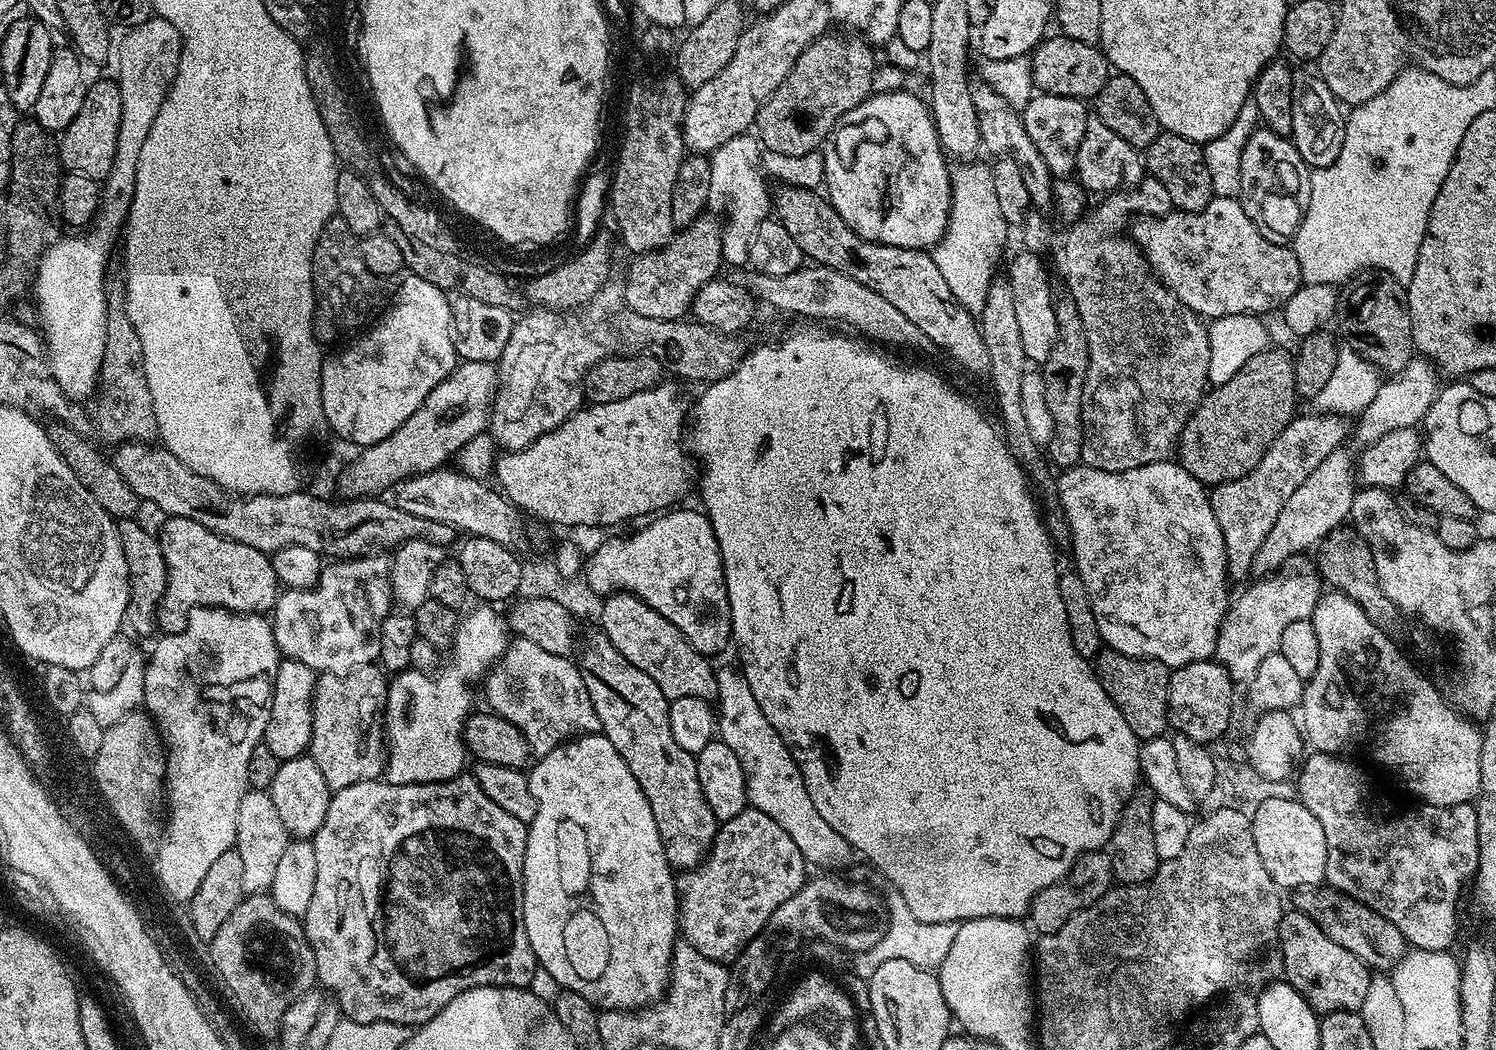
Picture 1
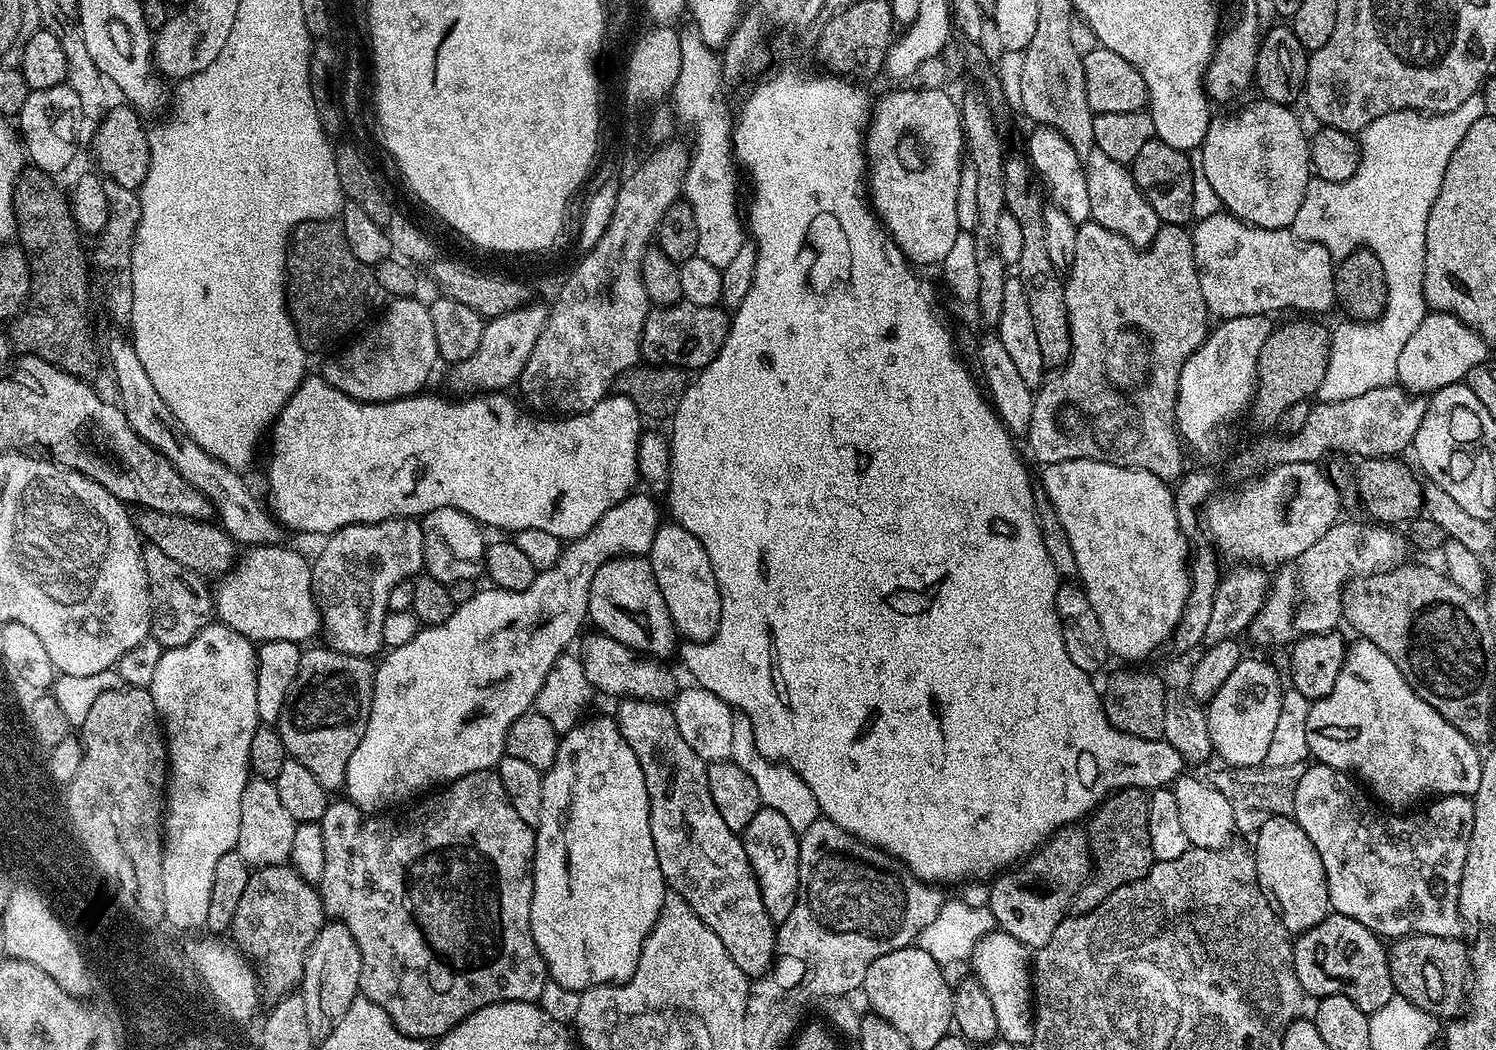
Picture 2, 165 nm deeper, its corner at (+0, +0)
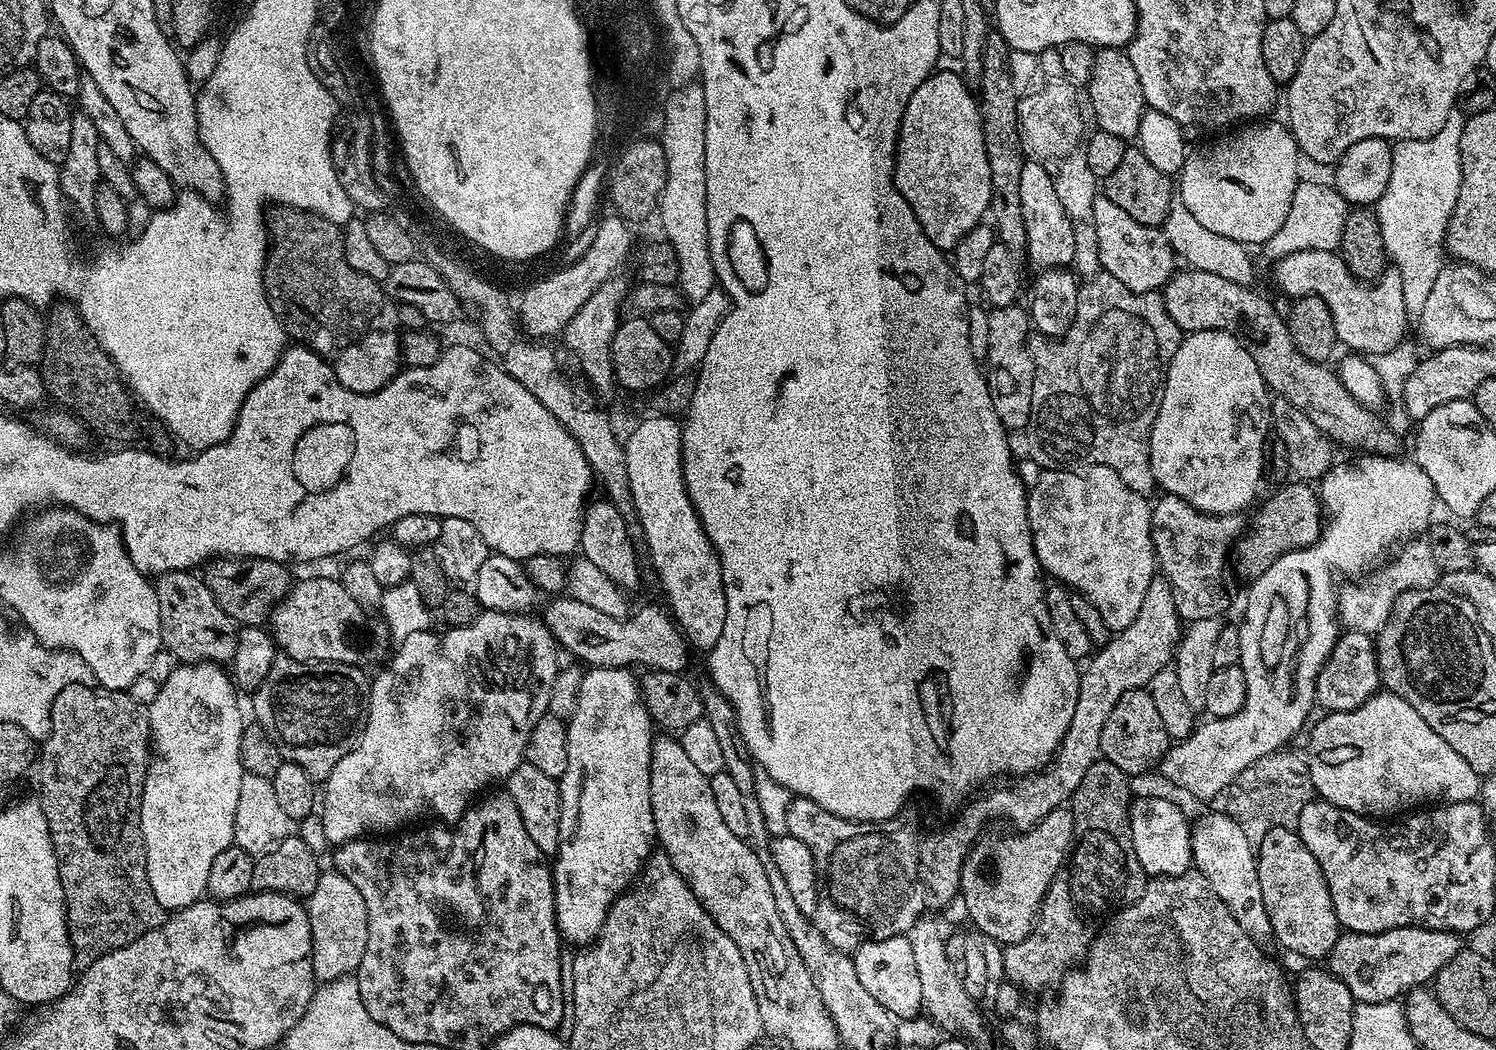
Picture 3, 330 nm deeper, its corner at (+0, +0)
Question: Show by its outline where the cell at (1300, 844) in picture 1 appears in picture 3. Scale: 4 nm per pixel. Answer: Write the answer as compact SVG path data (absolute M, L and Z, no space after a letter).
M1275 828L1262 838L1256 848L1256 865L1258 866L1258 886L1262 886L1262 902L1266 906L1266 914L1270 914L1272 936L1288 952L1308 960L1304 962L1323 961L1334 950L1342 929L1334 914L1334 902L1330 898L1330 890L1326 886L1326 878L1322 874L1322 866L1318 866L1318 858L1306 850L1306 842L1302 842L1300 833L1295 828Z

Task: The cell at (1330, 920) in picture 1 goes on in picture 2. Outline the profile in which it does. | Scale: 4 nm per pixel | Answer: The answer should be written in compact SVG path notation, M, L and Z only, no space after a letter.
M1401 936L1391 941L1388 965L1393 989L1414 1002L1414 1006L1444 1022L1451 1021L1465 1011L1470 969L1468 945L1463 939L1446 936Z

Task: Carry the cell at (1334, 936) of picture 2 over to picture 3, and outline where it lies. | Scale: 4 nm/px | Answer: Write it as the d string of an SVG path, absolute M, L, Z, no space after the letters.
M1395 928L1375 934L1345 931L1338 938L1332 953L1326 957L1326 967L1339 980L1346 982L1352 999L1361 1004L1399 1001L1412 989L1435 981L1438 970L1442 970L1442 966L1446 966L1450 962L1450 958L1454 958L1461 952L1460 940L1462 940L1461 933L1447 932L1437 928Z

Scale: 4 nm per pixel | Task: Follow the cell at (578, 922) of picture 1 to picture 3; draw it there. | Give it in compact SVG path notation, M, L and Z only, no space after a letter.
M589 667L584 672L582 686L578 690L578 706L574 706L574 714L567 721L568 749L570 750L570 762L566 762L566 774L561 776L560 797L562 798L562 818L558 822L558 850L554 857L552 869L552 885L556 895L556 925L560 927L560 935L575 946L587 946L596 939L596 935L602 930L606 922L606 914L610 906L627 892L630 885L640 875L648 857L654 851L657 843L656 827L654 826L654 814L650 806L650 766L652 765L652 741L654 739L654 725L652 717L648 714L648 708L644 705L644 697L640 690L637 677L632 668L593 668Z

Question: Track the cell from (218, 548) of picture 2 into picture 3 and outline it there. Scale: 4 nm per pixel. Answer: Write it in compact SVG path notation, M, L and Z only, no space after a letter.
M216 558L203 569L205 586L214 594L218 606L240 626L260 626L271 617L276 605L288 595L294 583L289 565L266 558Z

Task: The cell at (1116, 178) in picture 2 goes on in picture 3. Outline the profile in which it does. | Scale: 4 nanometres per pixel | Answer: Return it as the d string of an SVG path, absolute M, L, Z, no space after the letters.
M1097 194L1094 198L1094 226L1098 230L1101 269L1118 278L1118 282L1122 282L1122 286L1126 286L1132 292L1155 292L1163 289L1169 278L1177 271L1178 257L1163 231L1160 228L1146 226L1142 222L1134 222L1134 218L1126 214L1126 210L1121 210L1115 202L1110 202L1110 198L1103 194Z

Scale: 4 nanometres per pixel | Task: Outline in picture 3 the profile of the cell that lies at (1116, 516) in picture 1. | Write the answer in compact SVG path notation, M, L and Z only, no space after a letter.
M1089 464L1083 470L1044 470L1038 482L1028 488L1028 521L1034 554L1053 581L1089 599L1113 633L1136 620L1138 610L1145 608L1146 590L1150 590L1158 576L1149 497L1130 490L1110 466Z

